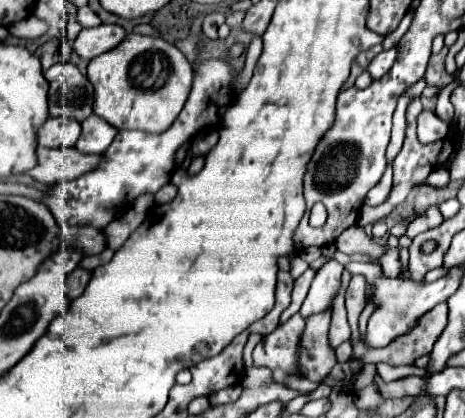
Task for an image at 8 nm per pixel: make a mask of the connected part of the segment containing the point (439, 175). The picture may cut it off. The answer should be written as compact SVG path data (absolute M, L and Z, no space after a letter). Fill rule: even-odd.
M435 169L427 177L427 185L435 187L435 189L445 189L449 185L449 169Z

